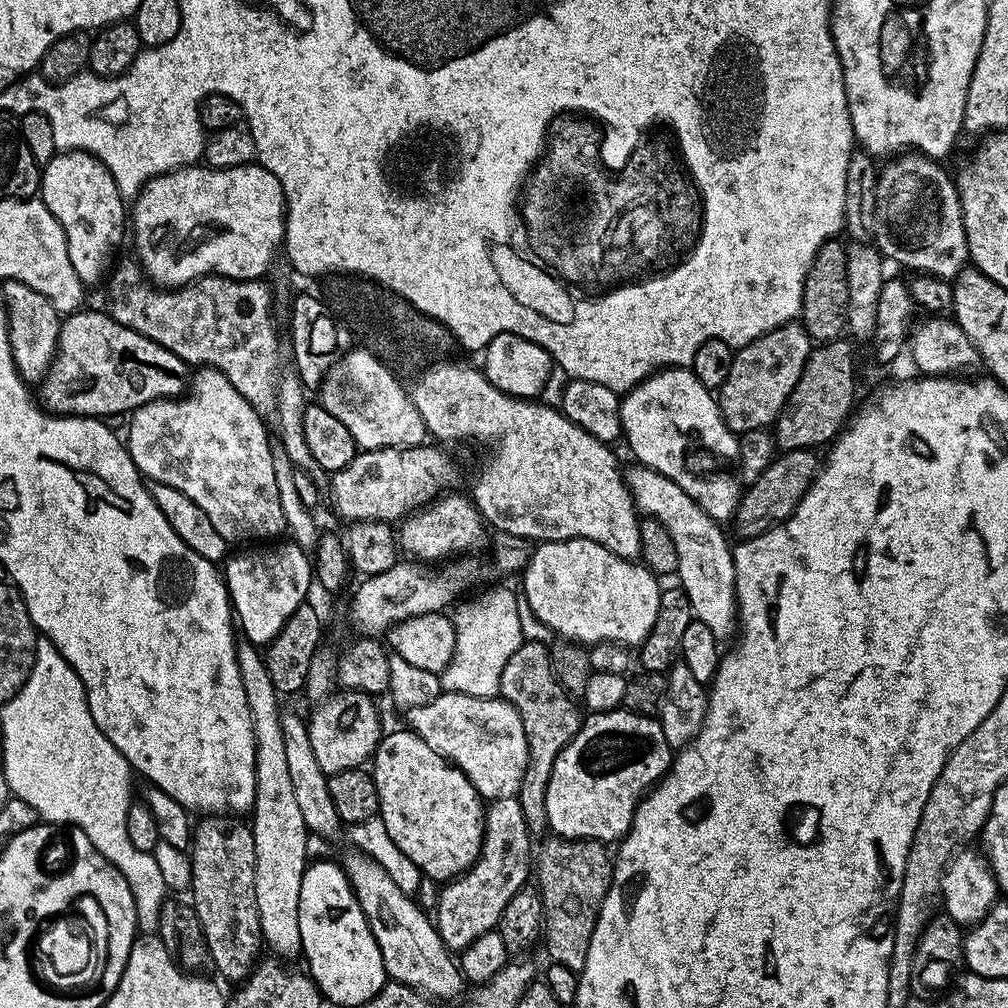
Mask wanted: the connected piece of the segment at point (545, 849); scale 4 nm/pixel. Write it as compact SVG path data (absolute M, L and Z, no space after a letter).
M551 838L539 845L534 860L534 876L538 881L540 897L544 899L543 943L548 943L548 960L561 964L577 974L586 966L586 950L602 910L602 902L612 884L610 852L599 840L566 840Z

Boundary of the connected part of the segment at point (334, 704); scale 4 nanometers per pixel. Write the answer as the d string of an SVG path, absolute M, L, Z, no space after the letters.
M340 690L335 694L329 694L315 705L316 708L307 717L308 733L310 734L310 746L314 746L314 758L318 758L318 766L329 774L359 768L367 765L373 759L376 747L380 745L382 729L380 729L380 712L376 709L377 702L371 695L362 691Z

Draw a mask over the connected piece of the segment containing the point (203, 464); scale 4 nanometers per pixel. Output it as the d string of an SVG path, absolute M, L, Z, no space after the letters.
M207 366L201 367L200 372L192 380L192 393L189 394L188 400L176 400L177 398L161 398L158 400L150 400L147 404L144 404L141 408L136 409L135 412L131 413L130 419L132 420L128 424L128 436L126 435L126 447L129 454L132 455L132 460L136 463L136 468L140 471L141 477L147 478L149 481L155 482L157 484L165 484L166 486L174 486L174 490L182 490L182 494L186 494L186 498L190 498L190 502L194 502L202 510L202 514L206 514L206 518L210 518L210 522L214 525L214 530L218 530L218 534L222 534L222 538L229 542L235 542L235 540L252 540L248 542L268 542L273 538L279 537L276 536L281 531L285 531L286 525L284 523L284 515L282 514L282 502L278 498L278 478L276 477L278 471L278 465L276 465L276 460L272 457L272 448L268 445L268 432L264 429L264 420L265 417L261 415L258 411L257 405L250 403L244 397L243 394L237 391L236 387L229 382L229 380L221 374L221 372L216 368L210 368Z

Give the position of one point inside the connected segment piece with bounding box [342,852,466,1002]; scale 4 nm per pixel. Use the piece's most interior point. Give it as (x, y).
(413, 953)

